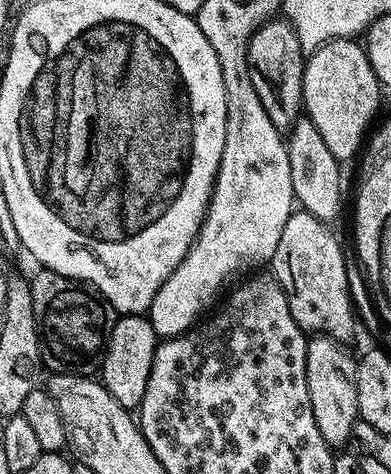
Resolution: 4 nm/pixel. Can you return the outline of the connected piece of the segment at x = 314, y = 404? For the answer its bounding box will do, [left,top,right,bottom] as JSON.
[306,335,358,447]

